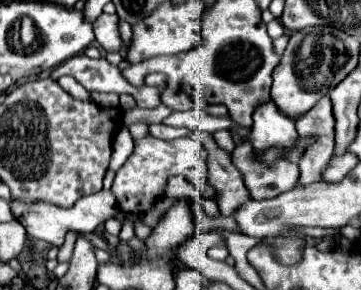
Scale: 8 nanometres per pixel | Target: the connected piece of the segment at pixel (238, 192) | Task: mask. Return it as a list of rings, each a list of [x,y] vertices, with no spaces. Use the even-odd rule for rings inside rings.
[[[193,131],[191,137],[209,149],[209,181],[219,193],[217,205],[221,209],[221,215],[233,215],[239,205],[251,199],[241,171],[233,165],[231,153],[221,149],[211,133]]]

